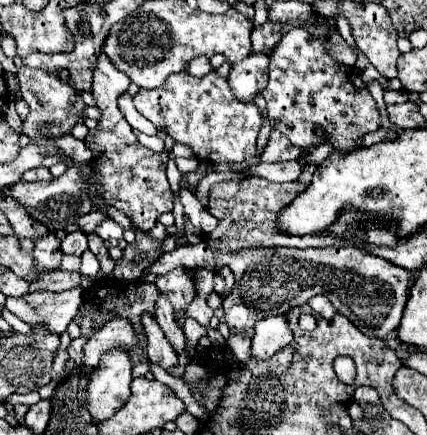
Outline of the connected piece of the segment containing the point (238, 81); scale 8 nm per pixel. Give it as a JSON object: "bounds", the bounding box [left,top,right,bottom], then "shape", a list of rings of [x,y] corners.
{"bounds":[228,54,268,100],"shape":[[[250,54],[244,60],[232,64],[232,70],[228,74],[232,94],[238,100],[254,100],[256,94],[264,90],[266,68],[268,68],[266,54]]]}

